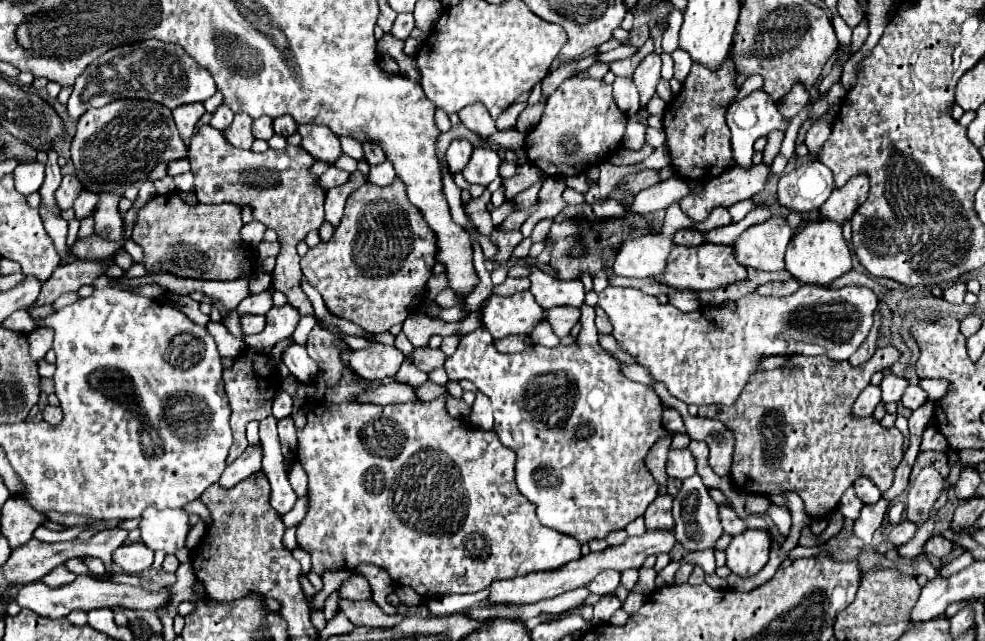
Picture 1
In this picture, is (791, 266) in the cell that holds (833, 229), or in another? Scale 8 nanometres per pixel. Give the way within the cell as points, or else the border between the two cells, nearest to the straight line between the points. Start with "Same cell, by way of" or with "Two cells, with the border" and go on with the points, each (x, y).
Same cell, by way of (821, 248)

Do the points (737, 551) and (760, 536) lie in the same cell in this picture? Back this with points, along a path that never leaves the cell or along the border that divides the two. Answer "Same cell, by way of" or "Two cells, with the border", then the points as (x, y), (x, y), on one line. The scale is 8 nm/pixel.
Same cell, by way of (749, 549)

